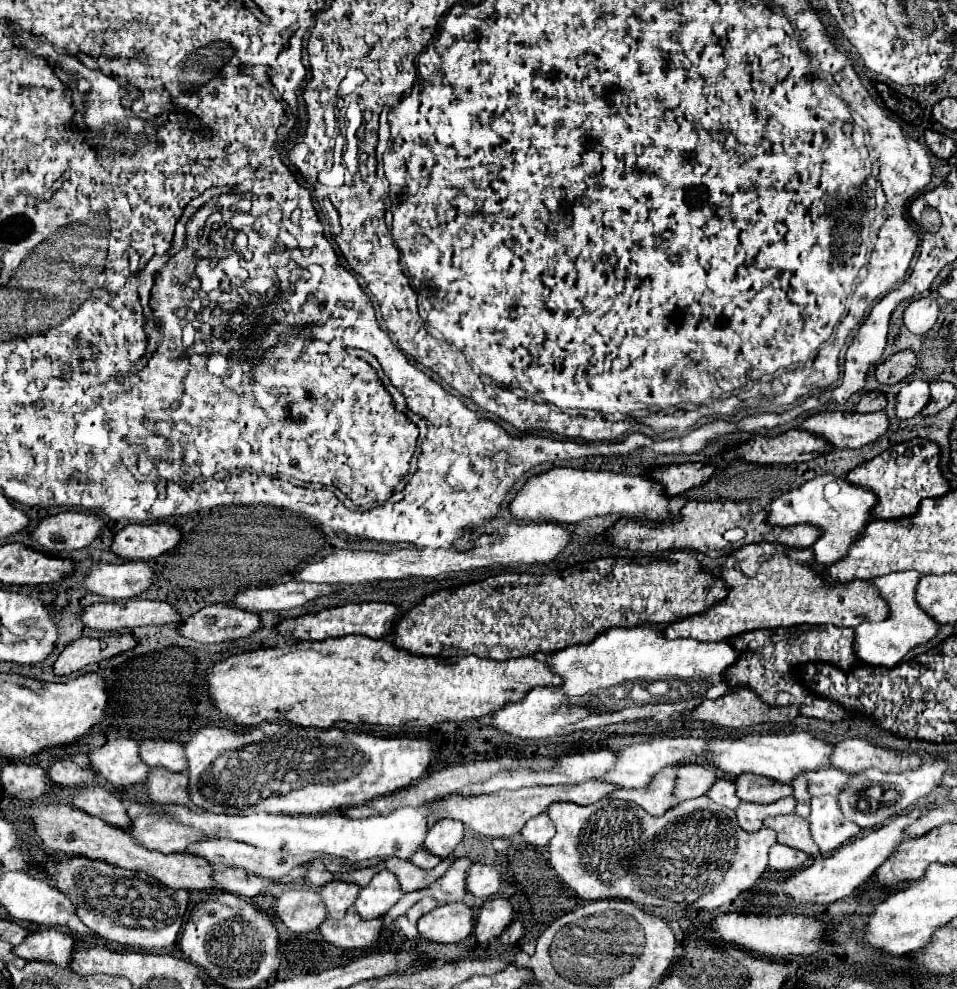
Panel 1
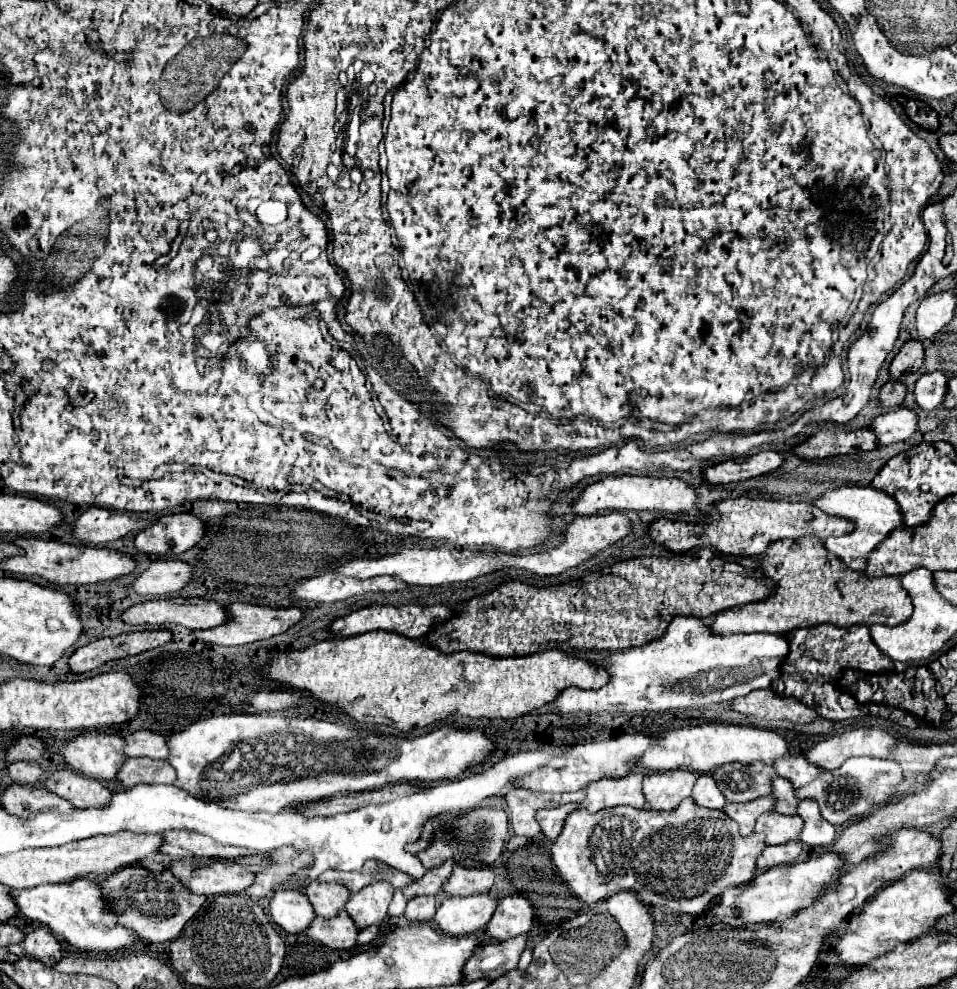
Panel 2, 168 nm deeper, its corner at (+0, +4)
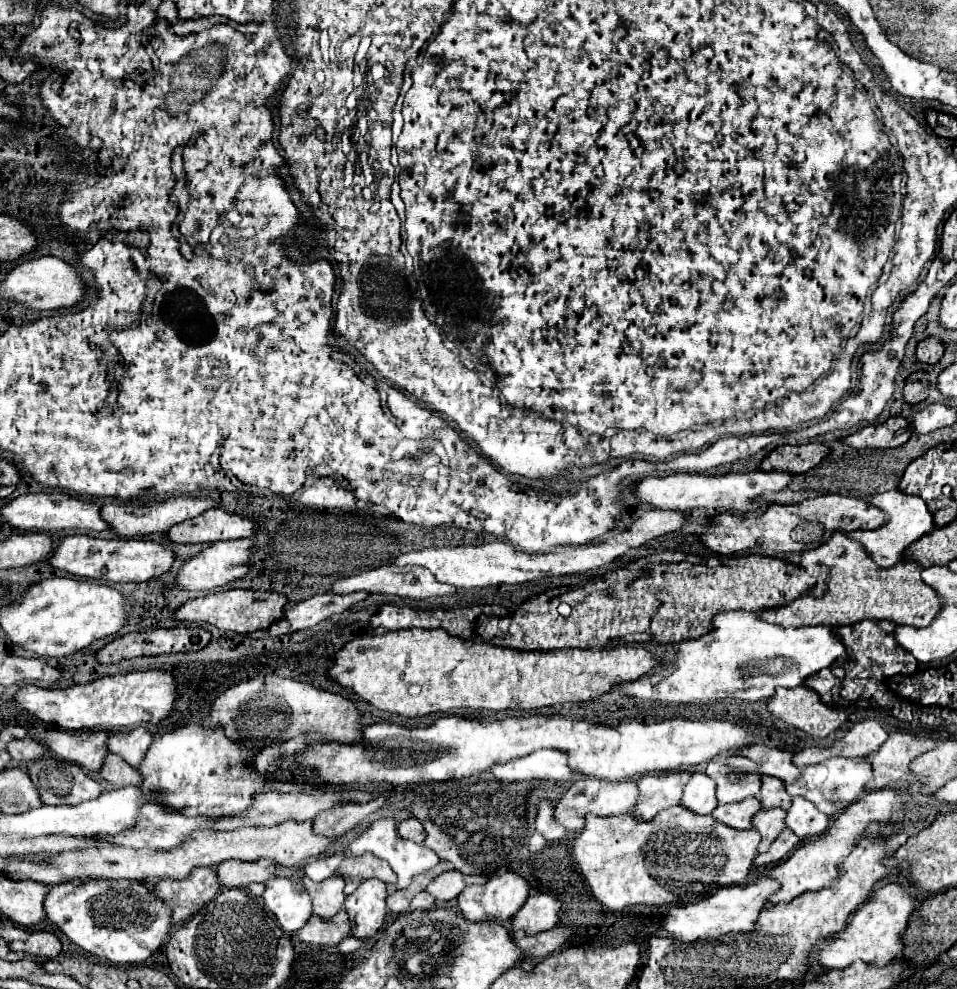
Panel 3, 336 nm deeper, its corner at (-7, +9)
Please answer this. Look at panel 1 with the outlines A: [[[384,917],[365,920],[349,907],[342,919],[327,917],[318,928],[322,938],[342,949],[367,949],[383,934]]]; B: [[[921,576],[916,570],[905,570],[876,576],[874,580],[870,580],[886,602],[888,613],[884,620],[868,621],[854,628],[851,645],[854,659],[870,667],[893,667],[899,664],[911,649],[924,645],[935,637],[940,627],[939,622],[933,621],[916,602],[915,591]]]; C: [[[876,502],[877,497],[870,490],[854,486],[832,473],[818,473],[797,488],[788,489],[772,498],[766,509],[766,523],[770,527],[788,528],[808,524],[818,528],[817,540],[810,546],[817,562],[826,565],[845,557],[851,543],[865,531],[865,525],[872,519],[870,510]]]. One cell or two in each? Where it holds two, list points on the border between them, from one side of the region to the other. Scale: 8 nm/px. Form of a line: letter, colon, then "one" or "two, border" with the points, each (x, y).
A: one
B: one
C: one

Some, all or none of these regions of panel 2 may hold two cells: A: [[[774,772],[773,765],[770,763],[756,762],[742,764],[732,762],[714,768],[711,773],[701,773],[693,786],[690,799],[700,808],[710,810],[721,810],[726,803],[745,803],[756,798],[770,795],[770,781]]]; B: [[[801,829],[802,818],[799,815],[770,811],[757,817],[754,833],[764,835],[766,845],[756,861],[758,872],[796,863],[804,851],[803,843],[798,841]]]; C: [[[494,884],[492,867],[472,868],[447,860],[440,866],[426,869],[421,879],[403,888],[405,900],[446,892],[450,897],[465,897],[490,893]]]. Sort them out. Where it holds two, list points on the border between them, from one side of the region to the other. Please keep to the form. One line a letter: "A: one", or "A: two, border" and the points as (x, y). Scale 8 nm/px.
A: two, border (710, 773), (709, 775), (727, 802)
B: two, border (797, 841), (790, 840), (781, 844), (766, 845)
C: two, border (456, 863), (452, 868), (452, 872), (442, 882), (442, 891)

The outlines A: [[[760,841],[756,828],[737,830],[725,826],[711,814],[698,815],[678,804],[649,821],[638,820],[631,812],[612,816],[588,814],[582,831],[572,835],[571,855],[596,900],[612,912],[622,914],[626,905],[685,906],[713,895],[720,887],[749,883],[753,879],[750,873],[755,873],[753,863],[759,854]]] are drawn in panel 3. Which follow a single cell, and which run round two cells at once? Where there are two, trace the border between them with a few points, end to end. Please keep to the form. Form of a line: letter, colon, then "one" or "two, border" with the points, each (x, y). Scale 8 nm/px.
A: one

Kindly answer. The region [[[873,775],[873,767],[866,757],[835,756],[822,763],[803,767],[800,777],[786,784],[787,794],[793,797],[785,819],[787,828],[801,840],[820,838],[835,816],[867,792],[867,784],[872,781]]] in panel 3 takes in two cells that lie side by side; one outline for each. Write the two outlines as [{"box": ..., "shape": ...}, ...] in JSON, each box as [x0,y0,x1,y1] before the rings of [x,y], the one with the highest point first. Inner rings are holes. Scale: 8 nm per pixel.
[{"box":[786,756,873,819],"shape":[[[835,756],[822,763],[803,767],[800,777],[795,779],[793,783],[786,784],[786,791],[793,798],[804,797],[816,805],[819,811],[833,819],[867,792],[867,784],[872,781],[873,775],[873,767],[866,757],[844,758]]]},{"box":[785,797,831,840],"shape":[[[794,797],[787,809],[785,824],[801,840],[820,838],[828,830],[831,818],[804,797]]]}]

